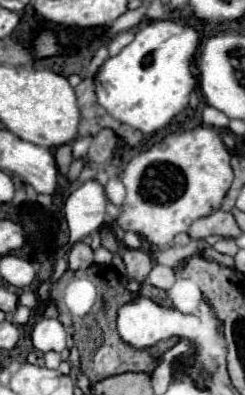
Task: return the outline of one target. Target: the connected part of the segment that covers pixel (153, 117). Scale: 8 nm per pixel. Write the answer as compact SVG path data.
M150 21L148 25L144 25L136 39L124 47L116 57L106 59L106 63L100 67L100 71L94 77L94 85L96 85L96 95L98 95L98 103L118 121L142 131L142 133L156 133L158 129L166 127L172 117L176 117L190 99L190 93L196 85L196 79L190 71L190 61L196 53L198 47L198 33L192 27L186 25L178 25L174 21Z

